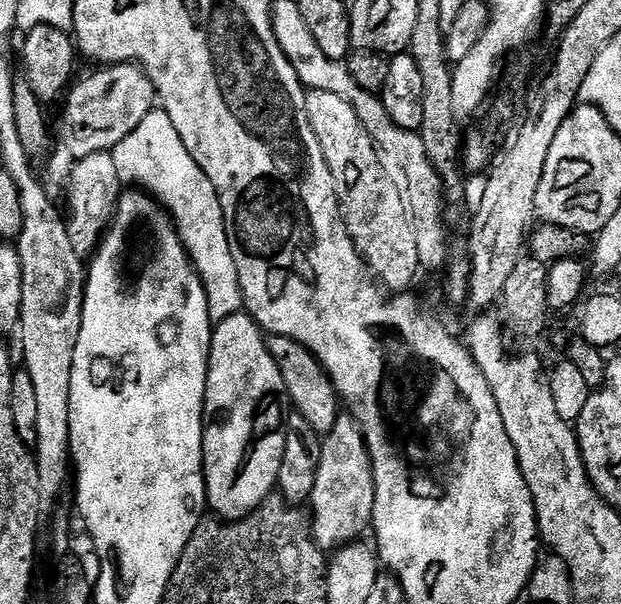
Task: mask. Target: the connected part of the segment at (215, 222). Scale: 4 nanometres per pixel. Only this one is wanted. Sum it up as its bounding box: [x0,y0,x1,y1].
[111,110,238,267]

